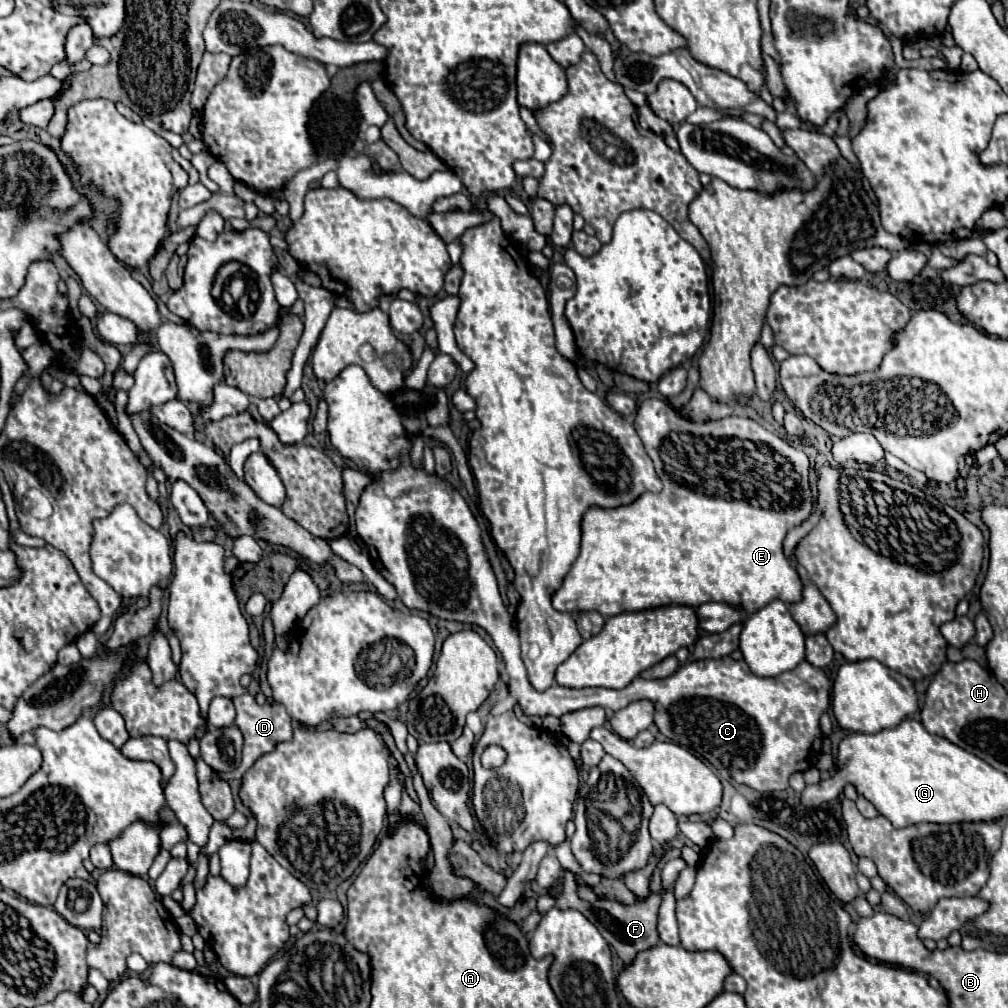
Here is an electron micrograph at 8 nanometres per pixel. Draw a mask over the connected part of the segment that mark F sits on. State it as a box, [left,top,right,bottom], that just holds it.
[556,872,660,966]

